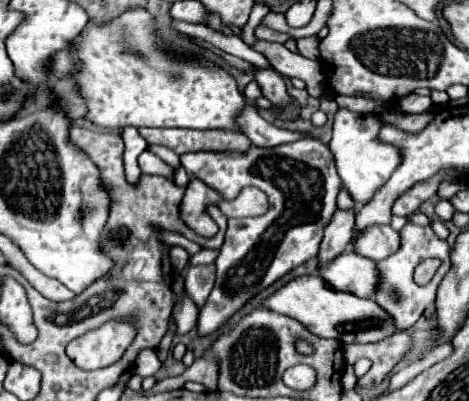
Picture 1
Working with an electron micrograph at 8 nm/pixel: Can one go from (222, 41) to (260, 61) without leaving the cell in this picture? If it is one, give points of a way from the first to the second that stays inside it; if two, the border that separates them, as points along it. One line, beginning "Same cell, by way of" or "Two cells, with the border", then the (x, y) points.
Same cell, by way of (241, 50)

